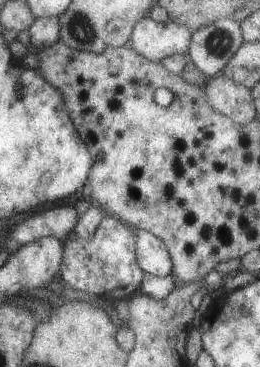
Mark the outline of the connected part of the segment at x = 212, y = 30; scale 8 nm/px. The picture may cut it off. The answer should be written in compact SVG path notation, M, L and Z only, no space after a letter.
M221 18L193 33L187 56L204 76L212 79L221 74L243 43L239 22Z

